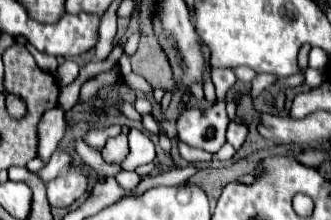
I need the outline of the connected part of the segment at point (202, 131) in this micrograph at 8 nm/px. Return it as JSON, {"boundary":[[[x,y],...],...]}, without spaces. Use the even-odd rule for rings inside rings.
{"boundary":[[[215,103],[207,109],[183,109],[177,119],[179,139],[191,147],[217,153],[225,145],[229,125],[225,103]]]}

